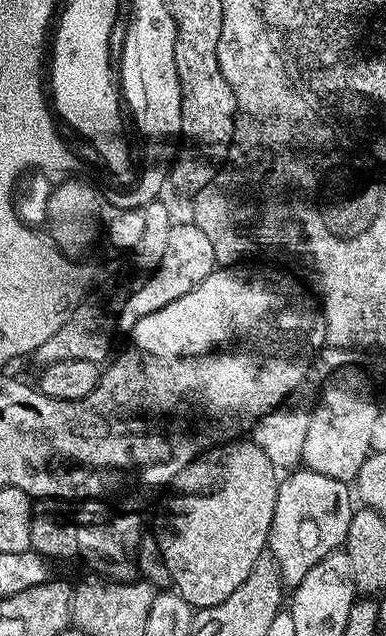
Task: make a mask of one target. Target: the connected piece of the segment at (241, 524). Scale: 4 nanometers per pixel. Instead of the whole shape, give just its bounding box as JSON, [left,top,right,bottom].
[159,441,281,609]

